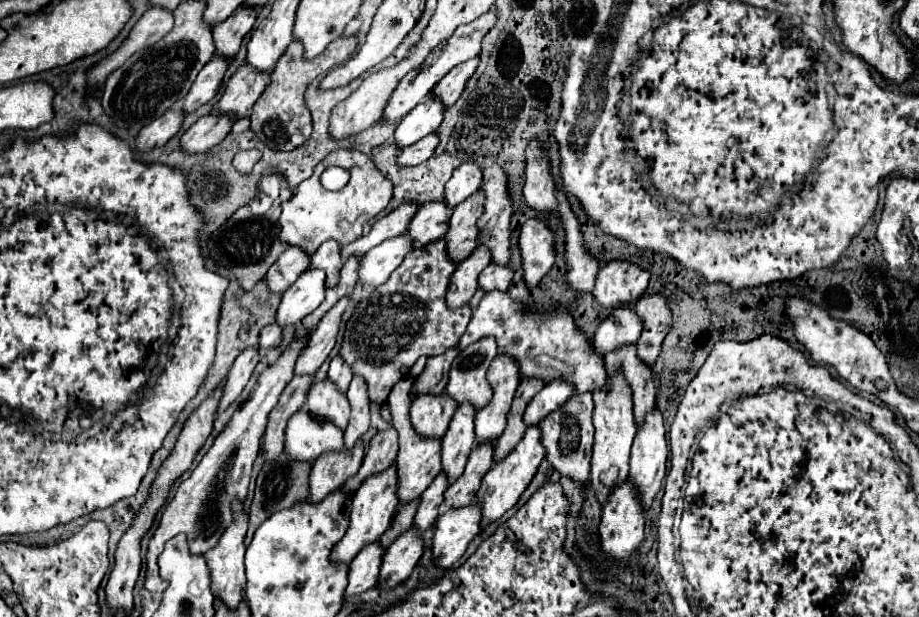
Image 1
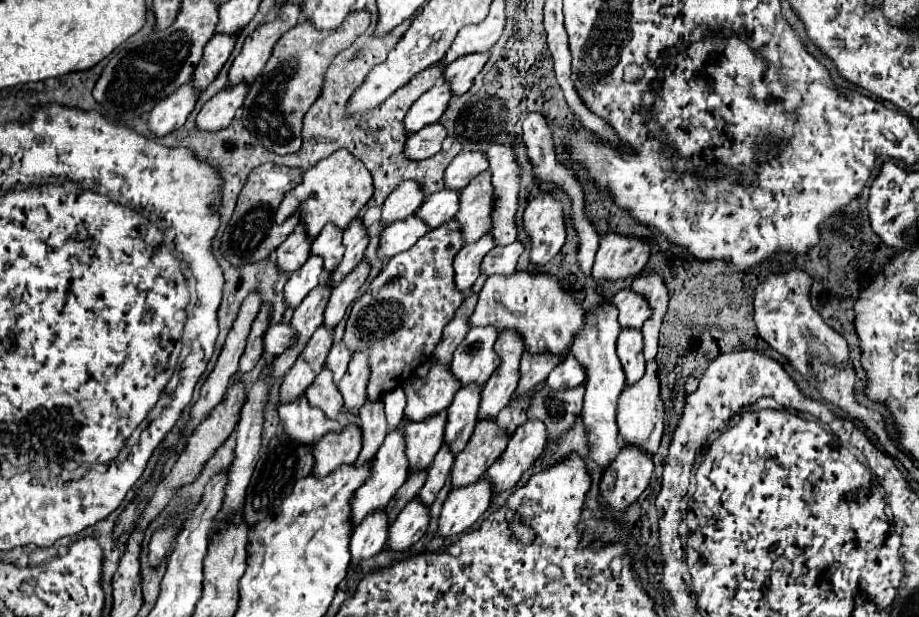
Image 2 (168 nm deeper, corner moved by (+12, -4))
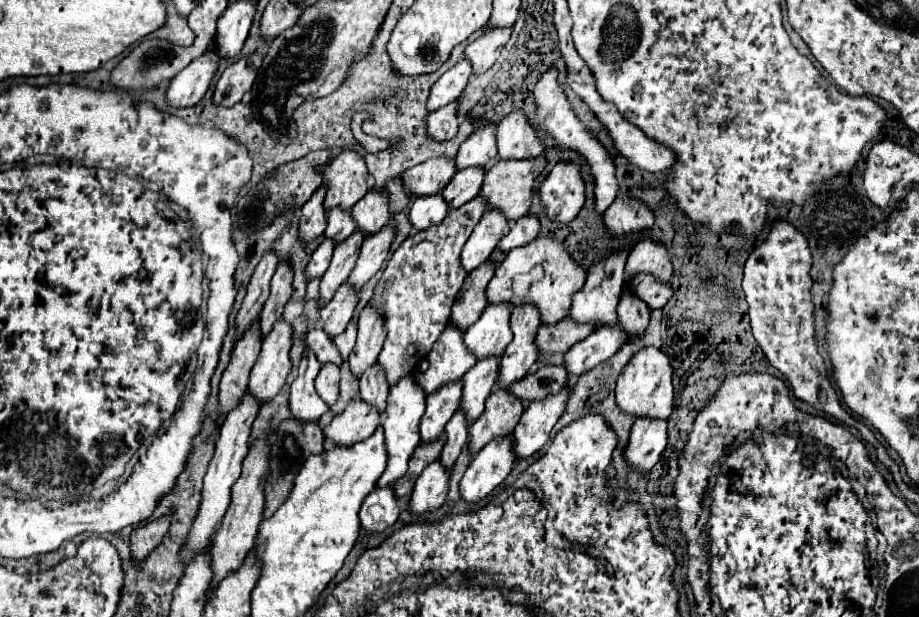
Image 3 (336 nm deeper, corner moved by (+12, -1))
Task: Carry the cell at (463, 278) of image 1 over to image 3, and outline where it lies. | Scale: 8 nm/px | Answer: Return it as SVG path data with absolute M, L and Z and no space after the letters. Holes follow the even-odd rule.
M496 208L486 210L462 250L462 266L472 272L480 264L484 264L506 232L510 232L510 222L506 220L506 216Z

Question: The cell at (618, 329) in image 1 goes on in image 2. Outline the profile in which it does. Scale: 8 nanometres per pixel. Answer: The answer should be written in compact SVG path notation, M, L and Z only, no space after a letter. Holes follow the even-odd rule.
M624 289L612 297L614 307L618 309L618 323L622 329L632 327L640 329L642 323L650 317L650 305L644 297L636 295L632 289Z

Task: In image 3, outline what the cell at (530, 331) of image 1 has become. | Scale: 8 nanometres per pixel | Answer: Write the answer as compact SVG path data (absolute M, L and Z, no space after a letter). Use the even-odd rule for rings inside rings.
M542 236L542 238L536 238L534 242L530 242L526 246L518 246L518 250L510 250L506 254L504 262L496 268L496 274L494 274L494 278L490 280L490 284L486 288L486 296L488 296L488 302L490 304L498 304L502 300L508 300L514 306L532 302L534 306L538 306L540 316L542 316L542 322L544 324L554 324L554 322L562 320L570 312L572 294L582 288L584 278L586 278L586 270L580 268L572 260L572 256L568 254L568 250L558 240L548 238L548 236ZM533 267L540 267L540 269L543 267L544 278L533 281L530 284L530 288L528 288L528 294L518 296L512 290L512 278L517 275L528 274Z

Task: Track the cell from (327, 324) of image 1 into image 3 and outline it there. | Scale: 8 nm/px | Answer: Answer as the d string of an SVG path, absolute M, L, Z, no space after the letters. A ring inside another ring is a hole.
M386 224L378 234L374 234L374 238L366 238L362 244L362 250L360 250L360 258L354 266L348 282L362 288L362 284L366 284L386 262L394 238L396 238L396 234L390 224Z

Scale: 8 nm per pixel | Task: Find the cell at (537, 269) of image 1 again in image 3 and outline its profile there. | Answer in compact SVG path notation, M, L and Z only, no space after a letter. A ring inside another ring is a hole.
M558 162L544 180L540 198L550 220L558 220L562 224L574 220L586 198L580 166L574 162Z

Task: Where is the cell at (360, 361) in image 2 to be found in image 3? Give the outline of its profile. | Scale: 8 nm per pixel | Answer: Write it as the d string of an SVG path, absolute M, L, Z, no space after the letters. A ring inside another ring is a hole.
M368 304L360 312L356 346L348 358L354 374L360 376L366 368L370 368L376 362L376 358L382 350L384 338L386 338L386 326L384 326L382 312L378 308L374 308L372 304Z

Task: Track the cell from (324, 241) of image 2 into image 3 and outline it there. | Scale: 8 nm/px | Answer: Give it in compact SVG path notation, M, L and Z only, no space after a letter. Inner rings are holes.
M332 208L328 212L328 228L324 232L326 238L332 238L336 242L346 240L354 232L354 218L350 218L350 212L342 208Z

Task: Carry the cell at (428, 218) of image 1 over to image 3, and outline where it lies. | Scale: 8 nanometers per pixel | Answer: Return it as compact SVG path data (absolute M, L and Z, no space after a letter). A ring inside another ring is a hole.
M466 168L458 170L450 184L442 190L444 200L450 204L450 208L460 208L464 202L470 202L472 198L478 196L482 182L484 182L484 172L486 168Z

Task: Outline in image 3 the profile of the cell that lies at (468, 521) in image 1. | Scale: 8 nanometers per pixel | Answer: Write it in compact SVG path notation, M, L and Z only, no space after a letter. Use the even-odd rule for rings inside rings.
M510 436L496 438L472 458L460 482L460 496L466 502L482 500L510 474L516 460L510 446L514 446Z

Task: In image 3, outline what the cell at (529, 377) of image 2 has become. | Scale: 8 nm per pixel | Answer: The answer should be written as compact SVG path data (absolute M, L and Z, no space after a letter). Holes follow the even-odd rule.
M564 318L554 326L542 324L536 334L536 344L542 354L556 354L570 350L576 342L584 340L596 326L586 326L584 322L574 322L572 318Z

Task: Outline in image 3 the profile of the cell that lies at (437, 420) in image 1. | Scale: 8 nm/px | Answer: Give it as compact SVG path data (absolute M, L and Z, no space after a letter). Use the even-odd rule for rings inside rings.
M448 322L446 330L434 344L428 360L430 368L424 374L418 374L418 382L426 394L442 388L448 382L460 380L462 374L476 364L474 354L470 354L462 342L462 332L452 322Z

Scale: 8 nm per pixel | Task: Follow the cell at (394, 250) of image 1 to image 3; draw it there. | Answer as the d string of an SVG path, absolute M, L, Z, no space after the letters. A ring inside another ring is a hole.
M430 194L426 198L418 198L410 208L410 222L416 230L426 230L432 224L438 224L446 218L450 206L440 194Z

